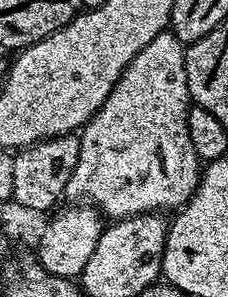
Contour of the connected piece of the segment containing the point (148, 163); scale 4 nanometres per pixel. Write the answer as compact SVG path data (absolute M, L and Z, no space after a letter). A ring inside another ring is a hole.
M169 30L156 34L156 38L152 38L152 42L148 42L148 46L144 46L144 50L140 50L120 74L100 110L96 110L93 118L80 129L80 158L76 170L72 170L72 178L68 178L65 199L89 202L111 221L146 213L170 214L181 209L192 198L200 175L200 161L192 146L192 138L188 138L186 125L186 115L191 107L186 48Z

